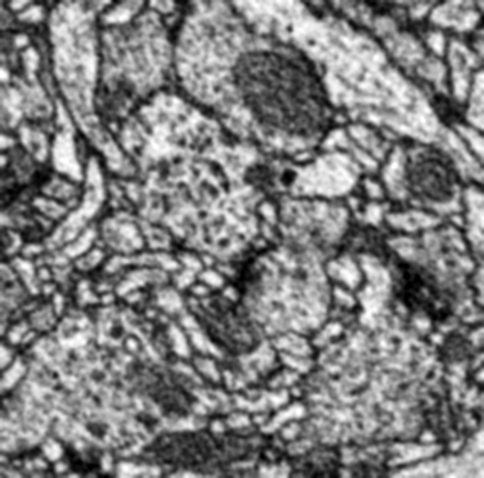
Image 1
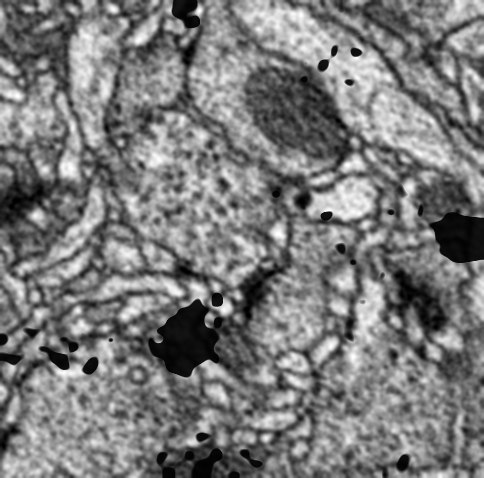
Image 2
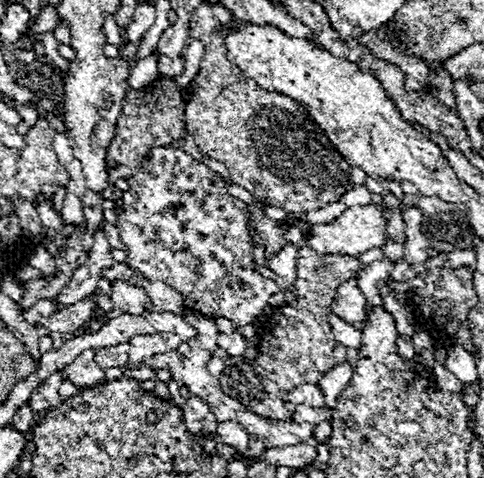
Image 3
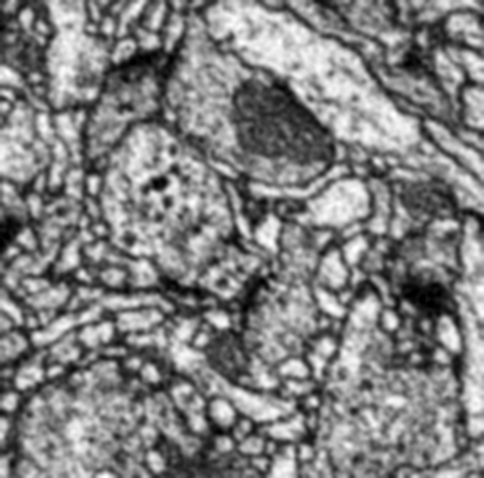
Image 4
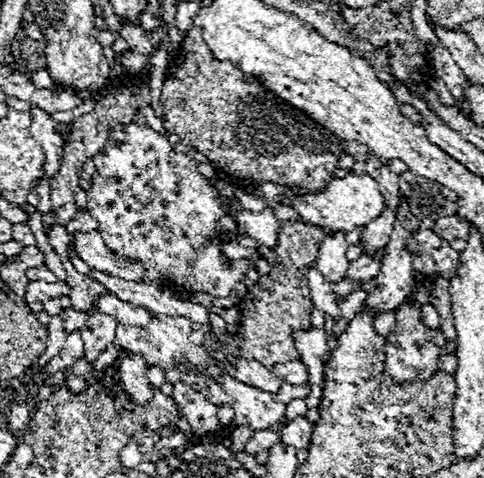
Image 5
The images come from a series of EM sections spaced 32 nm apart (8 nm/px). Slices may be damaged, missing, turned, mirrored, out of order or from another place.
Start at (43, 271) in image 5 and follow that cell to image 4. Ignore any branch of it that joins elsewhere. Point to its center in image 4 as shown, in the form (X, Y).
(30, 284)

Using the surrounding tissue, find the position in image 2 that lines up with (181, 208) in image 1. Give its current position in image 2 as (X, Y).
(186, 226)

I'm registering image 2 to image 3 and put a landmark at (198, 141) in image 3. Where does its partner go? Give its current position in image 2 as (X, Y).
(197, 103)

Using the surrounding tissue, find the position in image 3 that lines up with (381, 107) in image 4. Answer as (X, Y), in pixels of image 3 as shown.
(399, 135)

